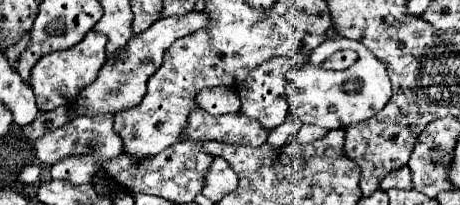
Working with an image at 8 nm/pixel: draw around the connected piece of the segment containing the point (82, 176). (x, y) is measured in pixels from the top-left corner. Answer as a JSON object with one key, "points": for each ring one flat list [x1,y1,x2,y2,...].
{"points":[[67,157,51,167,53,179,67,179,69,183,81,185,91,183,91,177,97,173,93,157]]}

